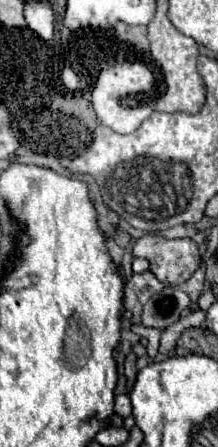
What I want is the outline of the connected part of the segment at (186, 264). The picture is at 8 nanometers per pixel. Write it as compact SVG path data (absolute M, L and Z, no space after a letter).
M159 234L135 240L133 258L145 258L149 270L165 284L187 280L201 264L199 246L193 240L167 240Z

